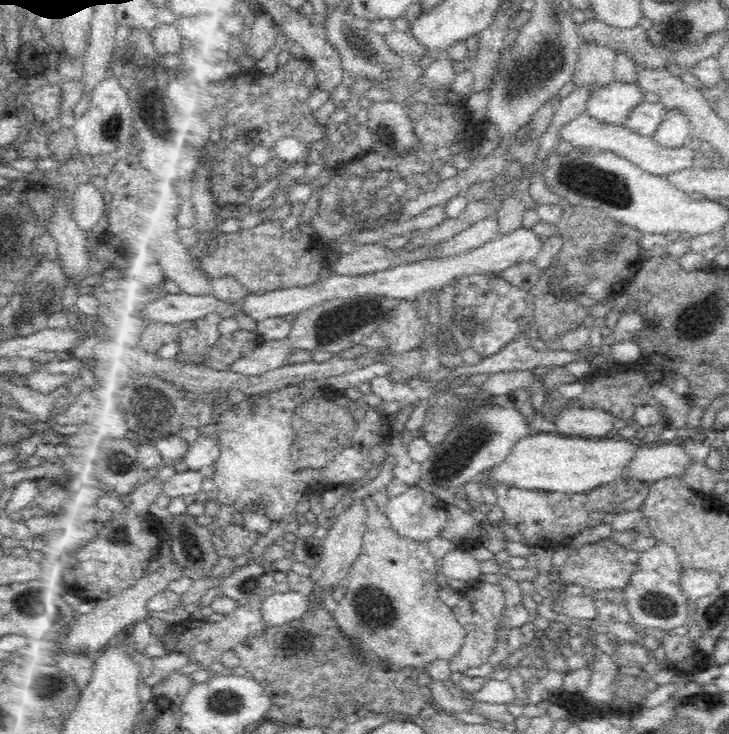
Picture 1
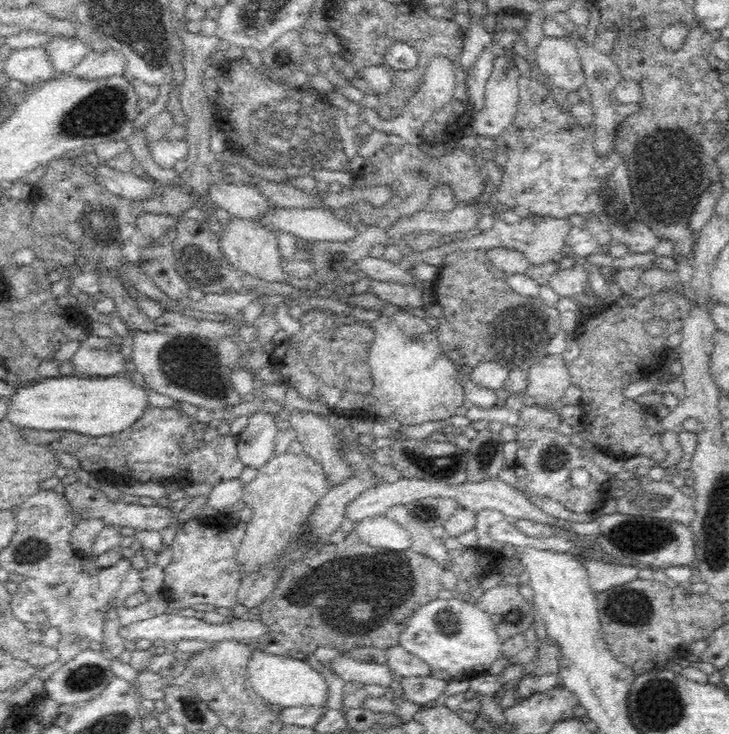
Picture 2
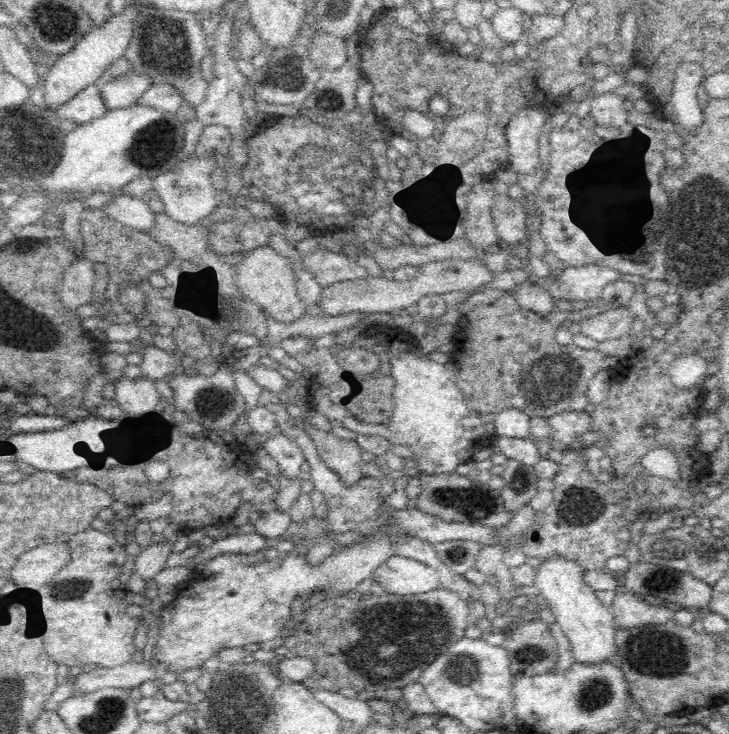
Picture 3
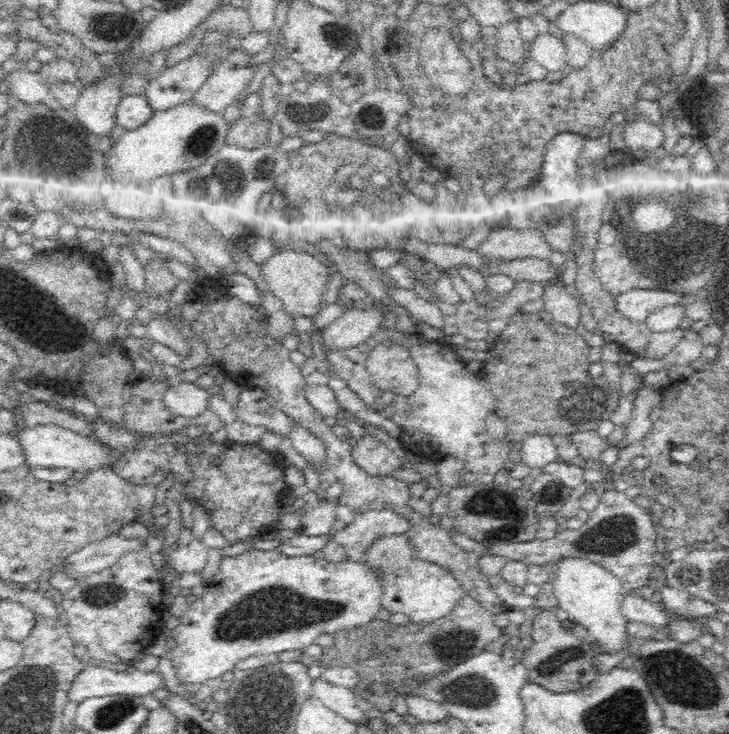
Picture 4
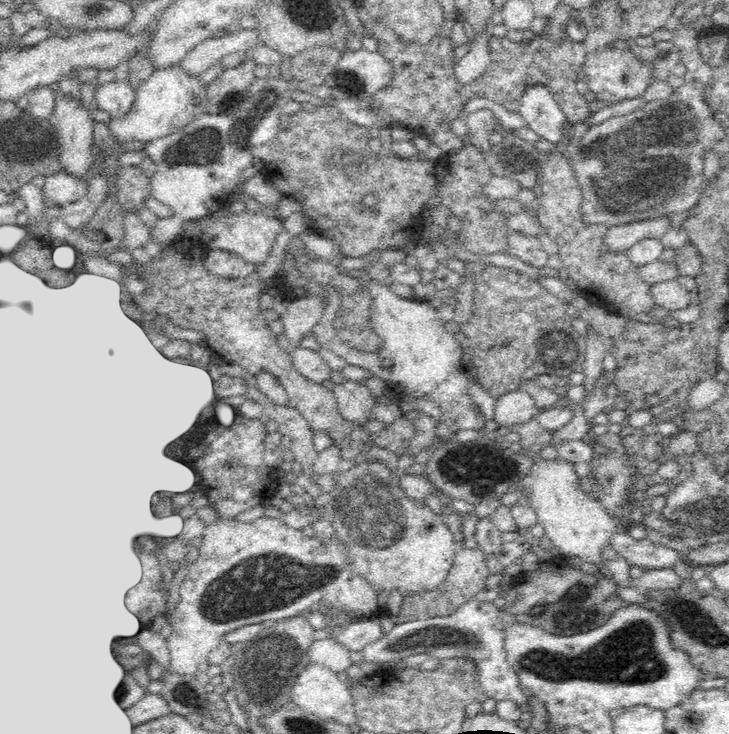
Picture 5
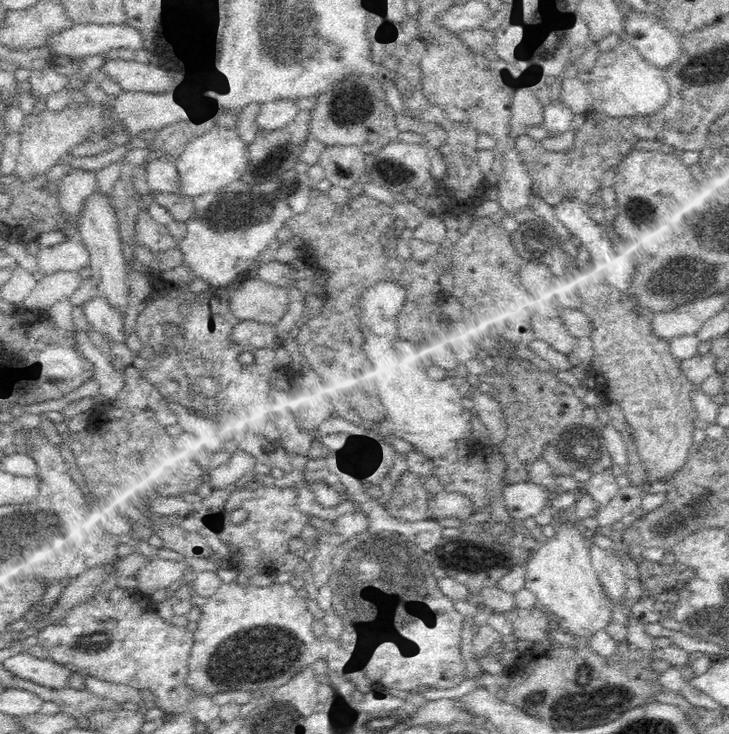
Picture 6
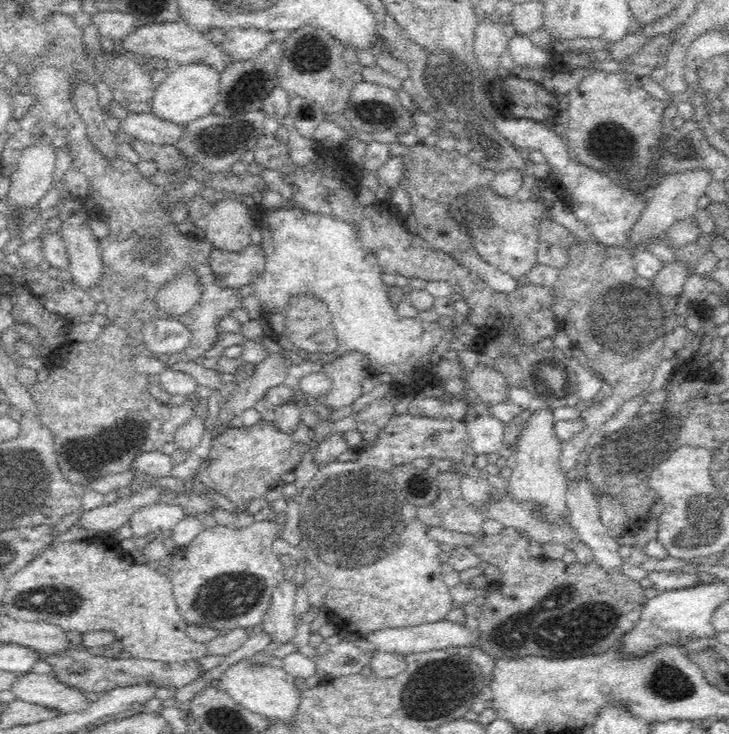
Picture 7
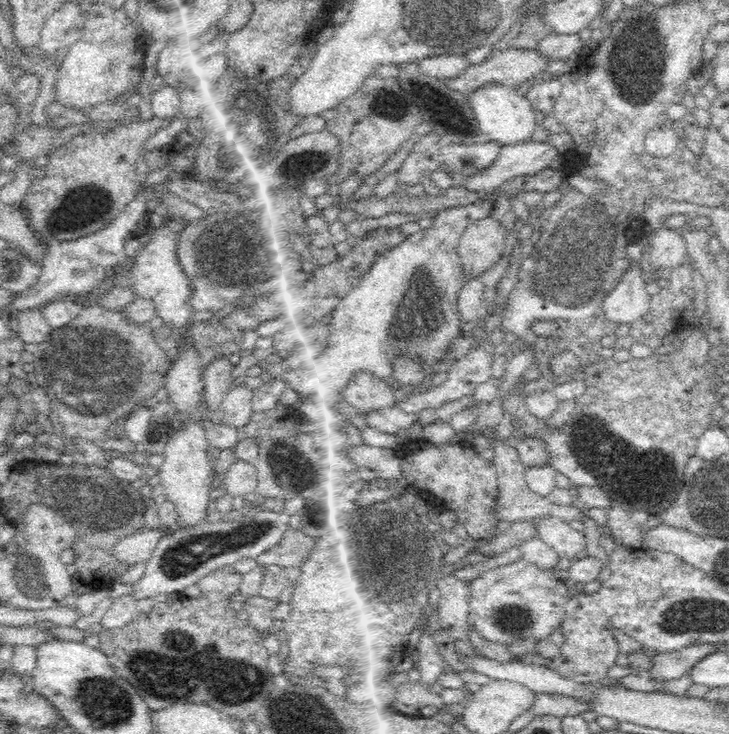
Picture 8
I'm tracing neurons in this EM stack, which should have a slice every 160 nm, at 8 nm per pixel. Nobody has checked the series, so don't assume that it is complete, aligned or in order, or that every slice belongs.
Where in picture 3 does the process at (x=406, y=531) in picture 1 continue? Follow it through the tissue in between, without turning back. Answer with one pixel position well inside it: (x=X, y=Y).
(x=290, y=458)

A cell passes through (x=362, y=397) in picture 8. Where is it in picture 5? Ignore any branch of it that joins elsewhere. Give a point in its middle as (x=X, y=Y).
(x=356, y=402)

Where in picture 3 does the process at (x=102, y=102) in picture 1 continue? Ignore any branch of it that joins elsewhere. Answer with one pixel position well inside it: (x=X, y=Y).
(x=608, y=110)

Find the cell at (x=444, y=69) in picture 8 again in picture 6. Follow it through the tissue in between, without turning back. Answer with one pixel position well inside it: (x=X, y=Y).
(x=273, y=115)

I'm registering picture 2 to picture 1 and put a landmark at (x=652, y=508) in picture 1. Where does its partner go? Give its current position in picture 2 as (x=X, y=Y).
(x=18, y=449)

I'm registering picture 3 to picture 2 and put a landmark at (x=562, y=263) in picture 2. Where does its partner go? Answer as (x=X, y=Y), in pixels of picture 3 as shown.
(x=592, y=305)

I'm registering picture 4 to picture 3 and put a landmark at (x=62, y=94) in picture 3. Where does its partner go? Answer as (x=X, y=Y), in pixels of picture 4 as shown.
(x=90, y=94)

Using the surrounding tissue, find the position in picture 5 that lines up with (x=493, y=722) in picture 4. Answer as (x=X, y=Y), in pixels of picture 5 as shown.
(x=494, y=670)

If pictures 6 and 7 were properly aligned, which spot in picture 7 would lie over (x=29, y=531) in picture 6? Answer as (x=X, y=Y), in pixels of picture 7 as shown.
(x=5, y=478)

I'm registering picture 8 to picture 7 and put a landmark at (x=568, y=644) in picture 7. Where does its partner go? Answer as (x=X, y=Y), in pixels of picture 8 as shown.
(x=175, y=682)

